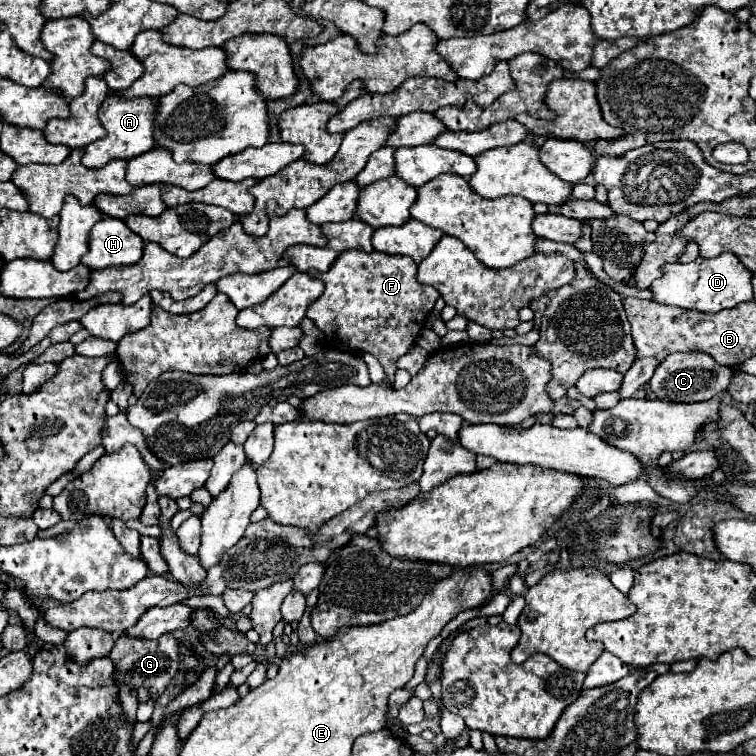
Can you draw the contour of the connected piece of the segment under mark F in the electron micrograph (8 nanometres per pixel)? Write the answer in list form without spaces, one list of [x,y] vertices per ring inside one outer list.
[[[346,251],[332,263],[330,271],[326,273],[310,271],[310,275],[322,279],[326,285],[322,297],[318,297],[306,311],[306,317],[310,317],[320,331],[324,331],[325,346],[356,355],[365,353],[376,355],[380,365],[384,367],[388,383],[392,383],[394,373],[396,373],[396,361],[416,343],[426,323],[426,317],[434,309],[434,303],[440,297],[440,293],[430,285],[418,283],[416,263],[410,257],[388,255],[388,253],[378,253],[378,251],[374,253]]]

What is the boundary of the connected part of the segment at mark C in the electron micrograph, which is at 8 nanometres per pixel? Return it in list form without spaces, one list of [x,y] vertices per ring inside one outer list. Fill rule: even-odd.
[[[672,353],[668,355],[654,371],[654,377],[648,383],[648,389],[654,397],[668,403],[698,403],[708,401],[716,393],[726,391],[732,377],[730,367],[718,365],[710,355],[702,353]]]

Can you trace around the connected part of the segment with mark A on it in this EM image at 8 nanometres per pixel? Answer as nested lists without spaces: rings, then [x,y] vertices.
[[[112,93],[104,99],[100,107],[100,123],[106,129],[106,137],[94,141],[86,147],[82,163],[90,169],[106,165],[110,159],[134,159],[154,147],[154,103],[158,99],[122,99],[122,95]]]

